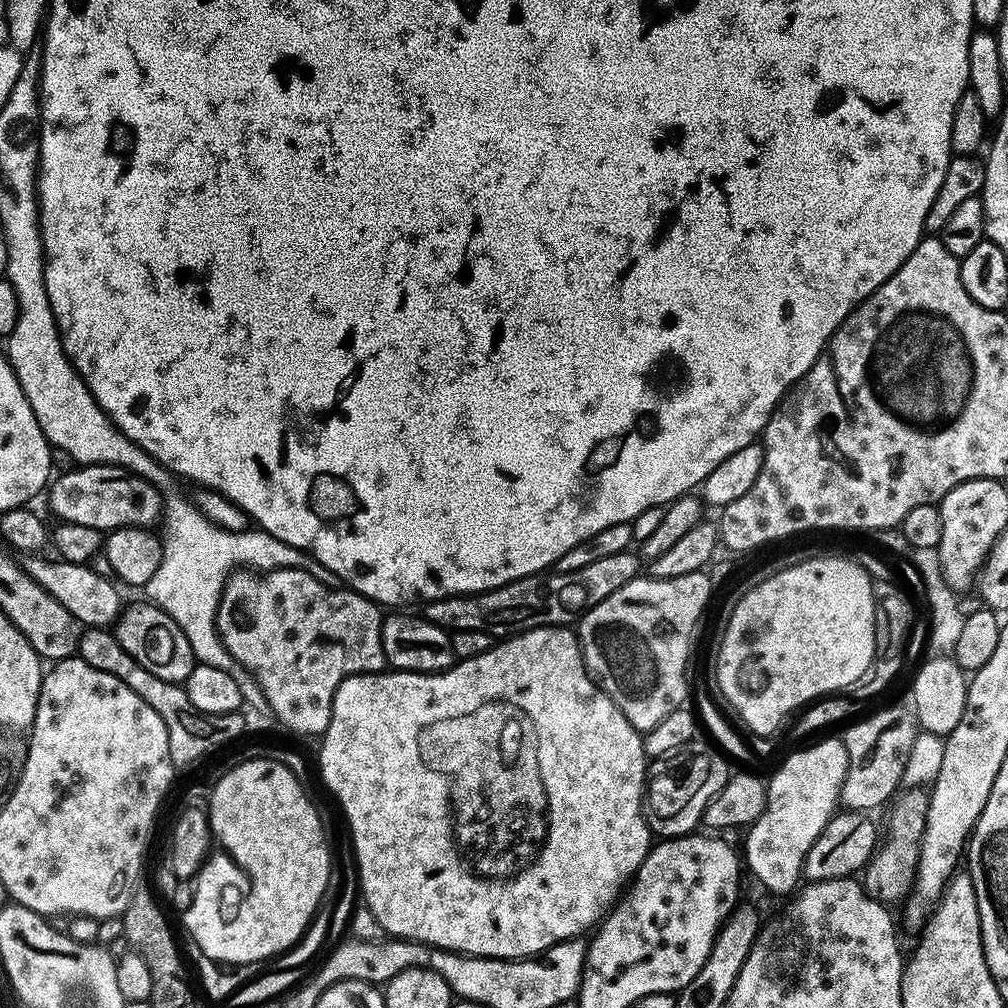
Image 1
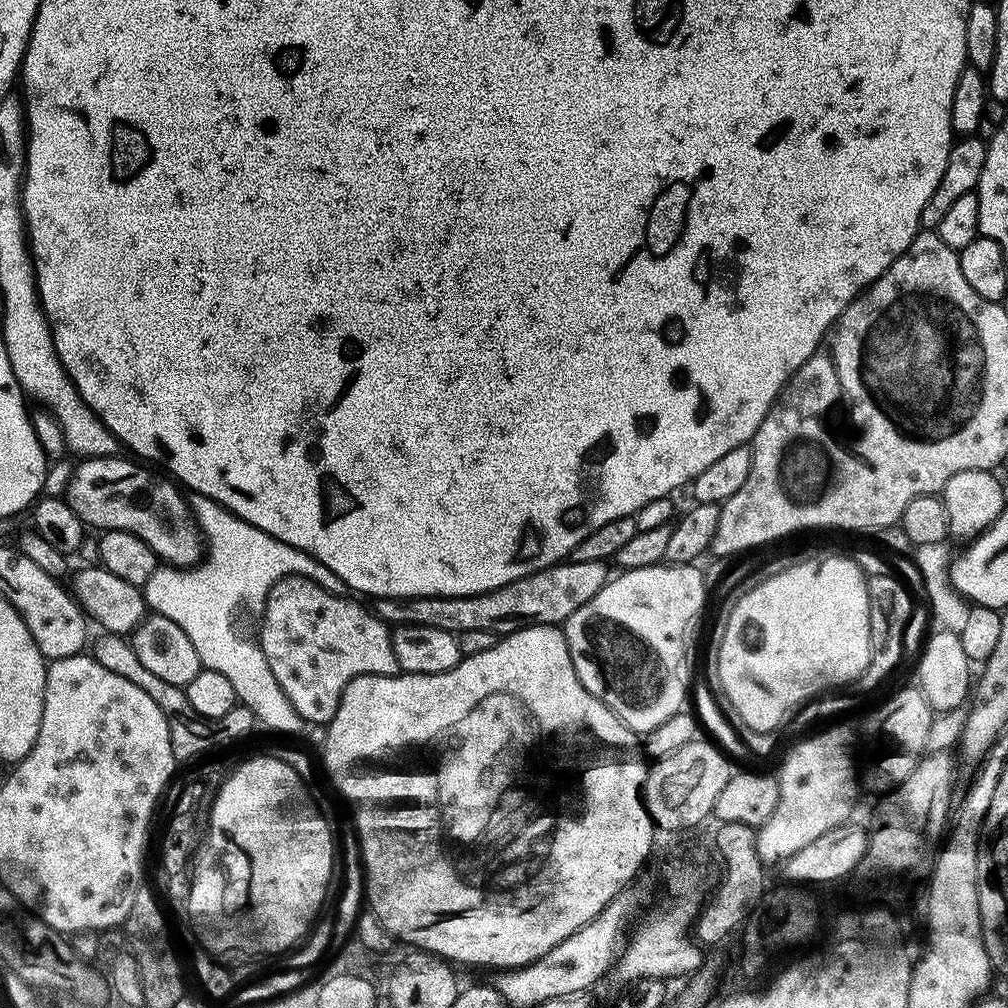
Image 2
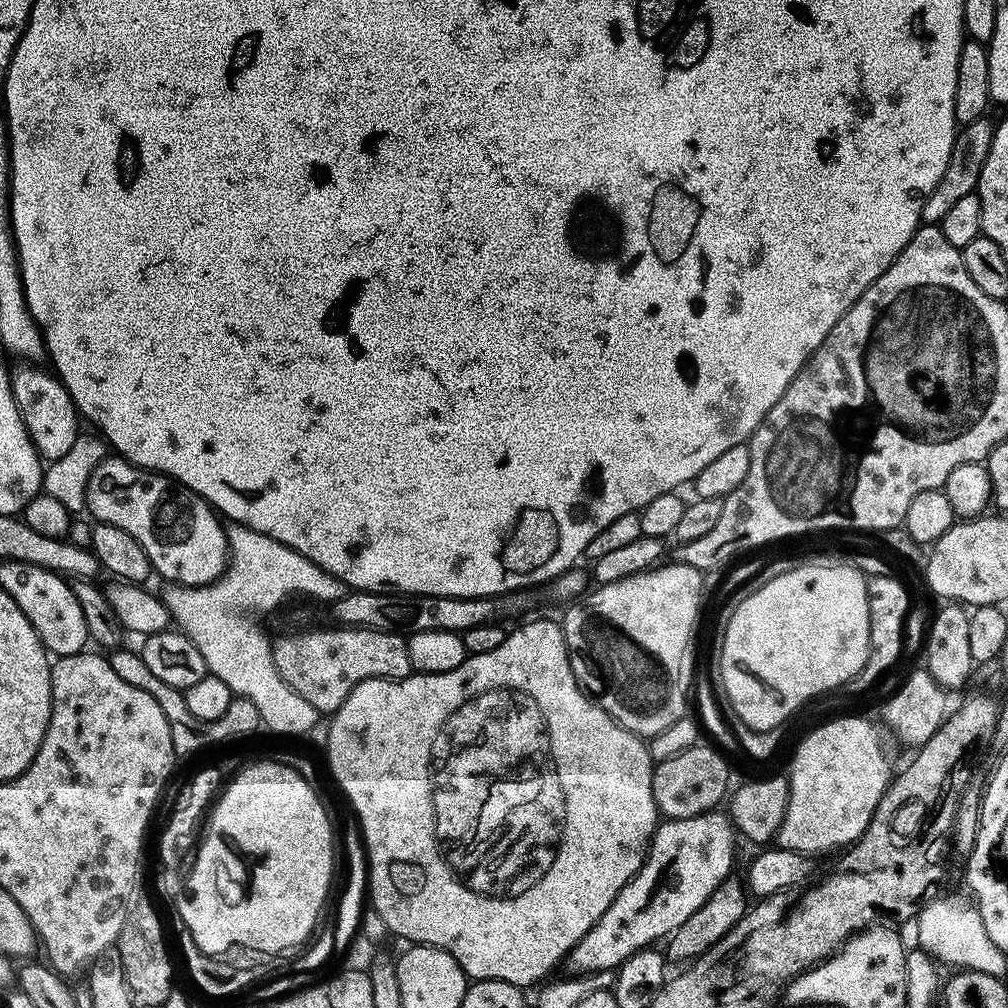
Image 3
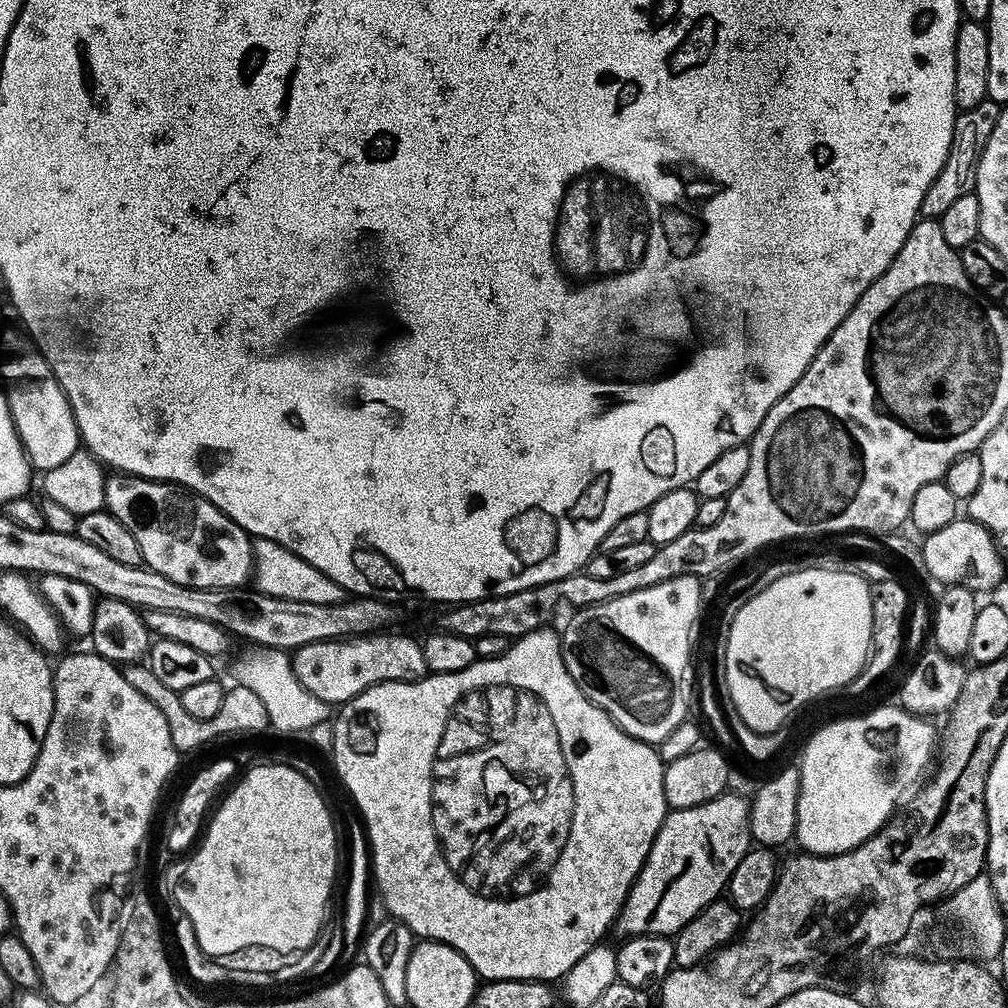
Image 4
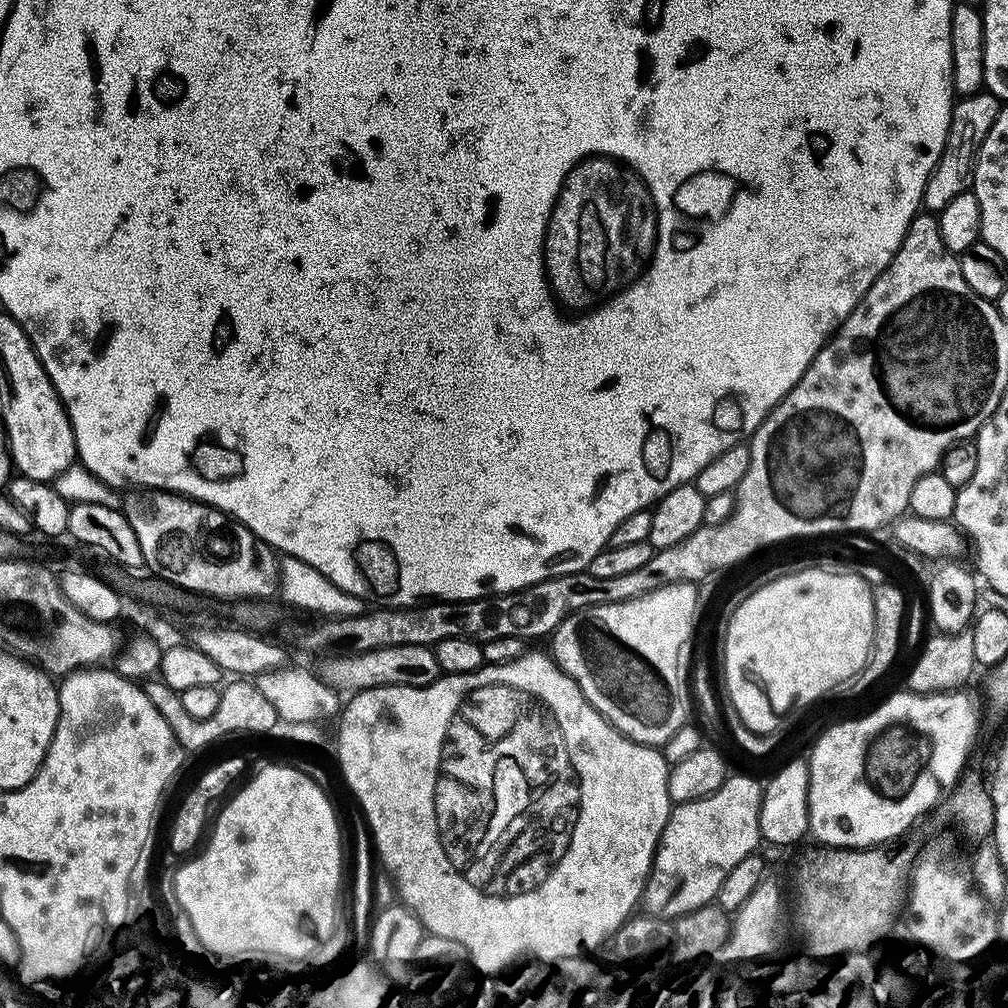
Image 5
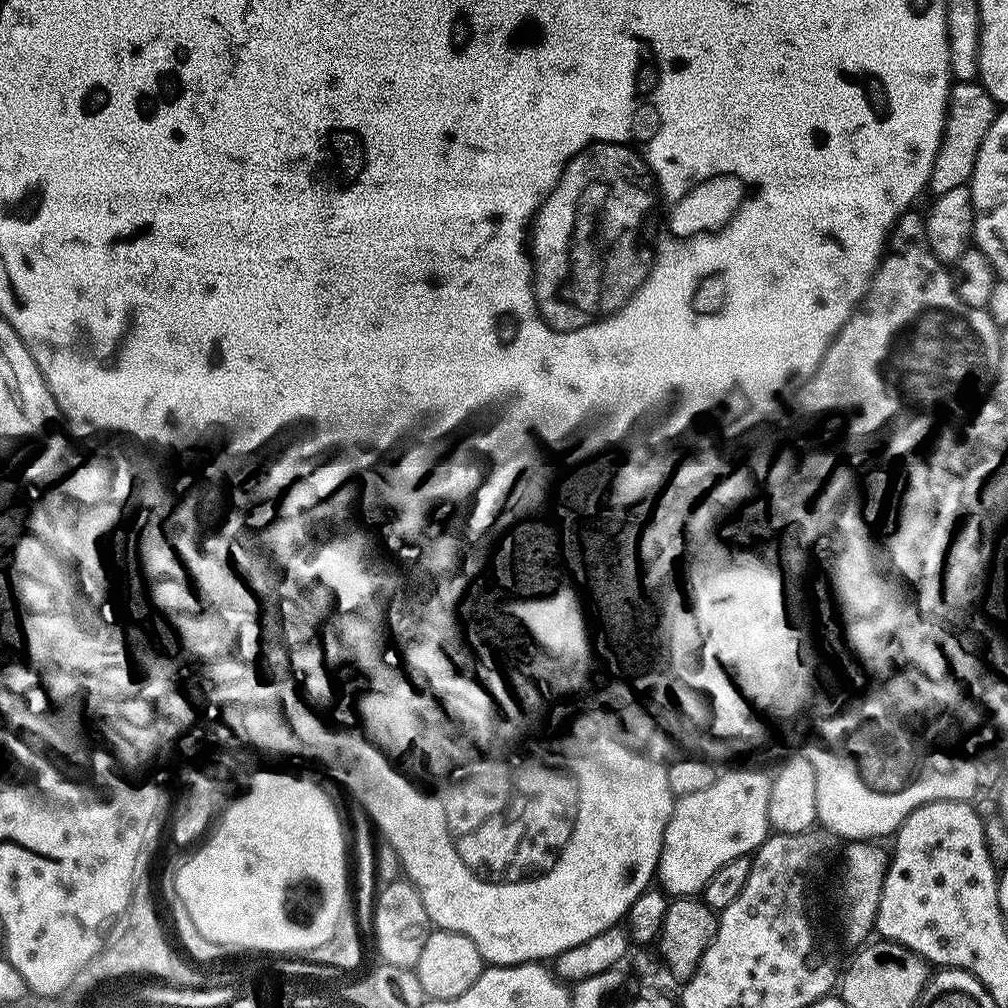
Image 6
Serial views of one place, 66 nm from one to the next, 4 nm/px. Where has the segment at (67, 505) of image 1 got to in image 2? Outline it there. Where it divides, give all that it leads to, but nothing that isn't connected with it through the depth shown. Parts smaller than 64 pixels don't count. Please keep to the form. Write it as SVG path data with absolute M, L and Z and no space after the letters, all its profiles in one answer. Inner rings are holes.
M88 458L76 472L72 485L68 488L66 501L80 516L85 525L100 530L103 524L111 524L120 519L120 532L132 533L142 538L156 552L157 561L176 569L193 569L205 559L206 541L200 525L192 514L192 508L185 493L171 480L164 480L131 459Z

